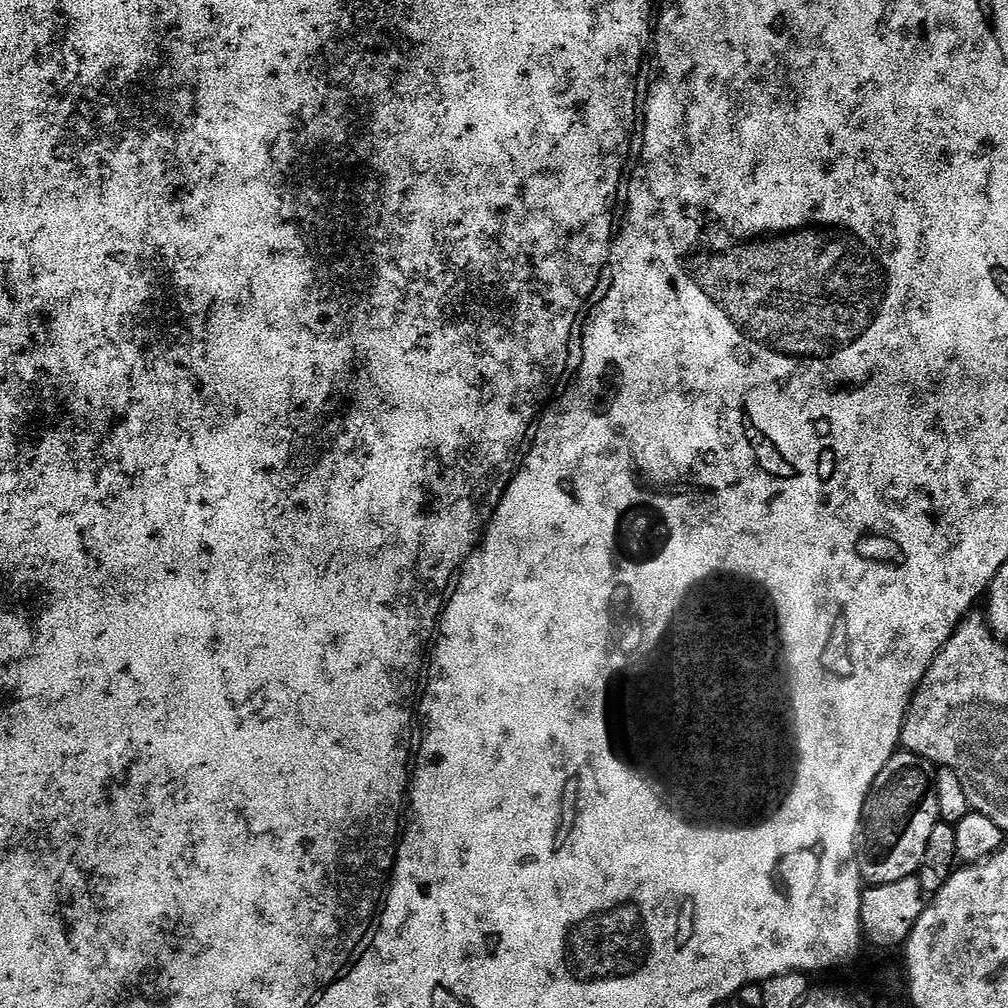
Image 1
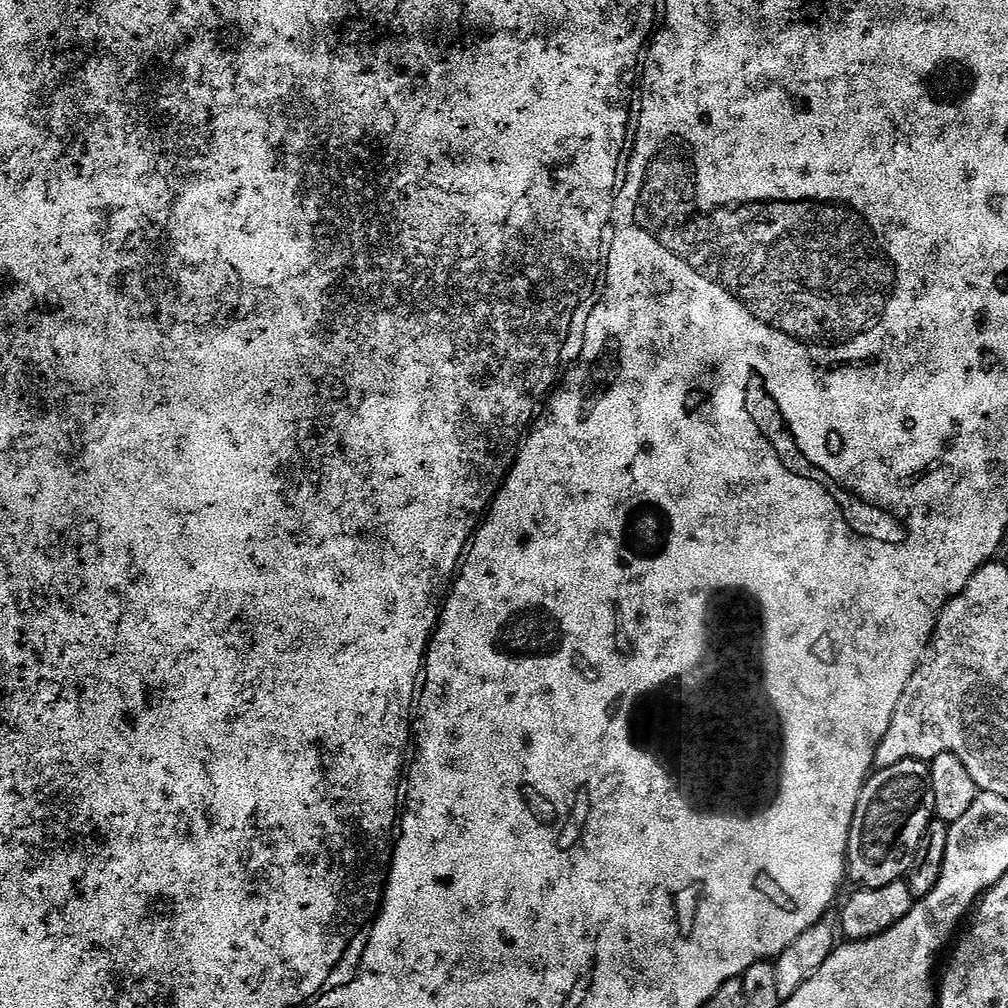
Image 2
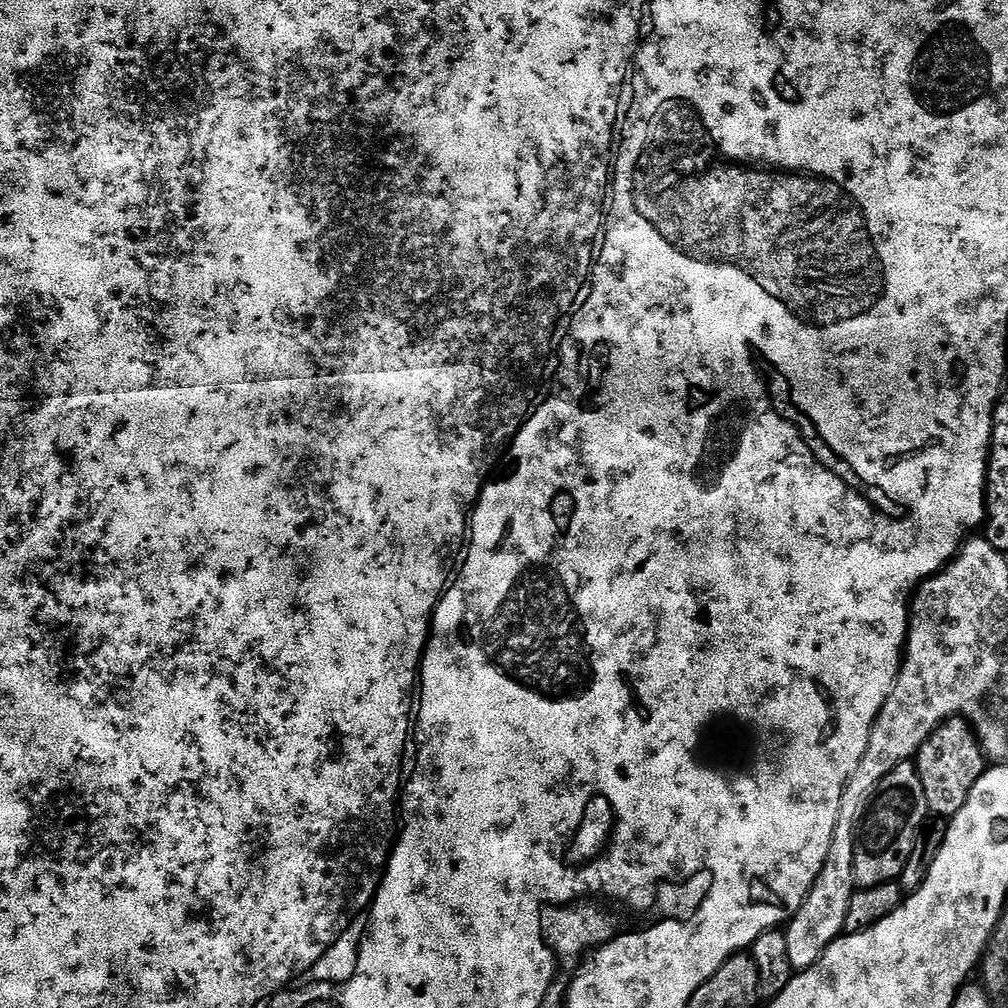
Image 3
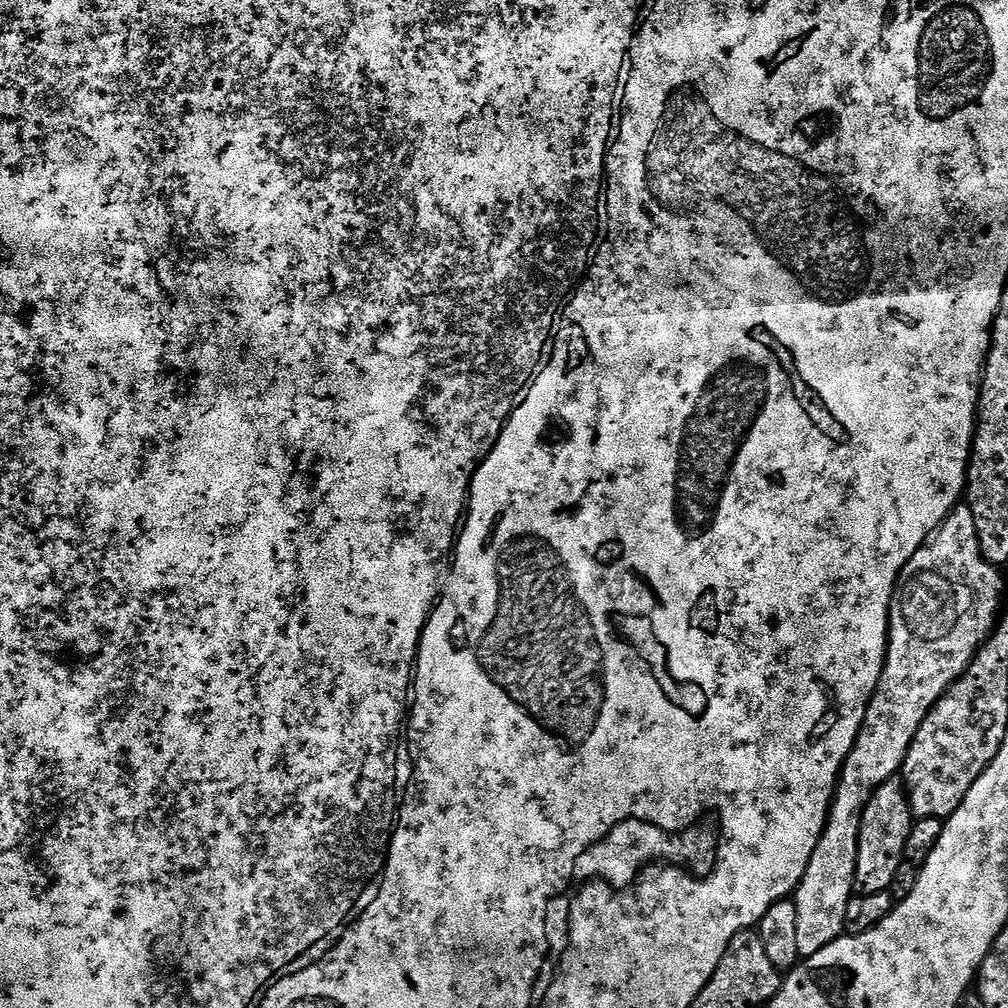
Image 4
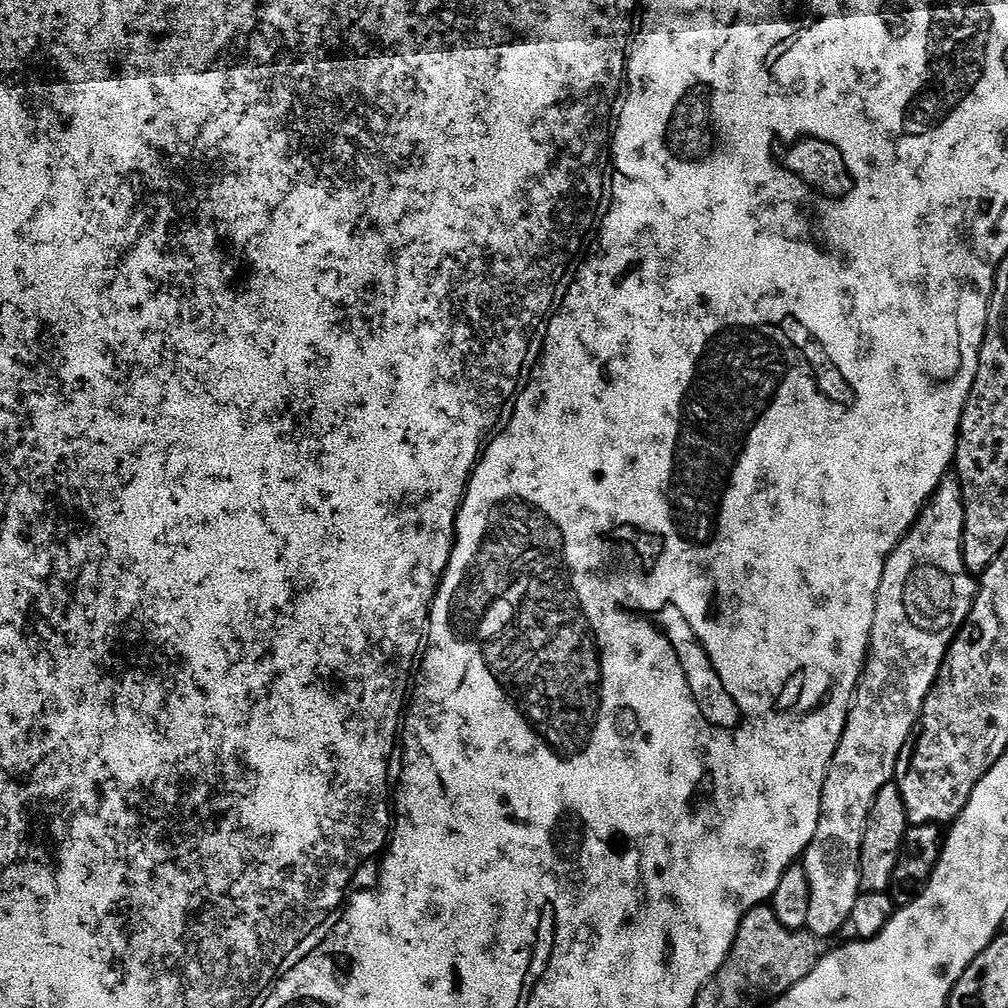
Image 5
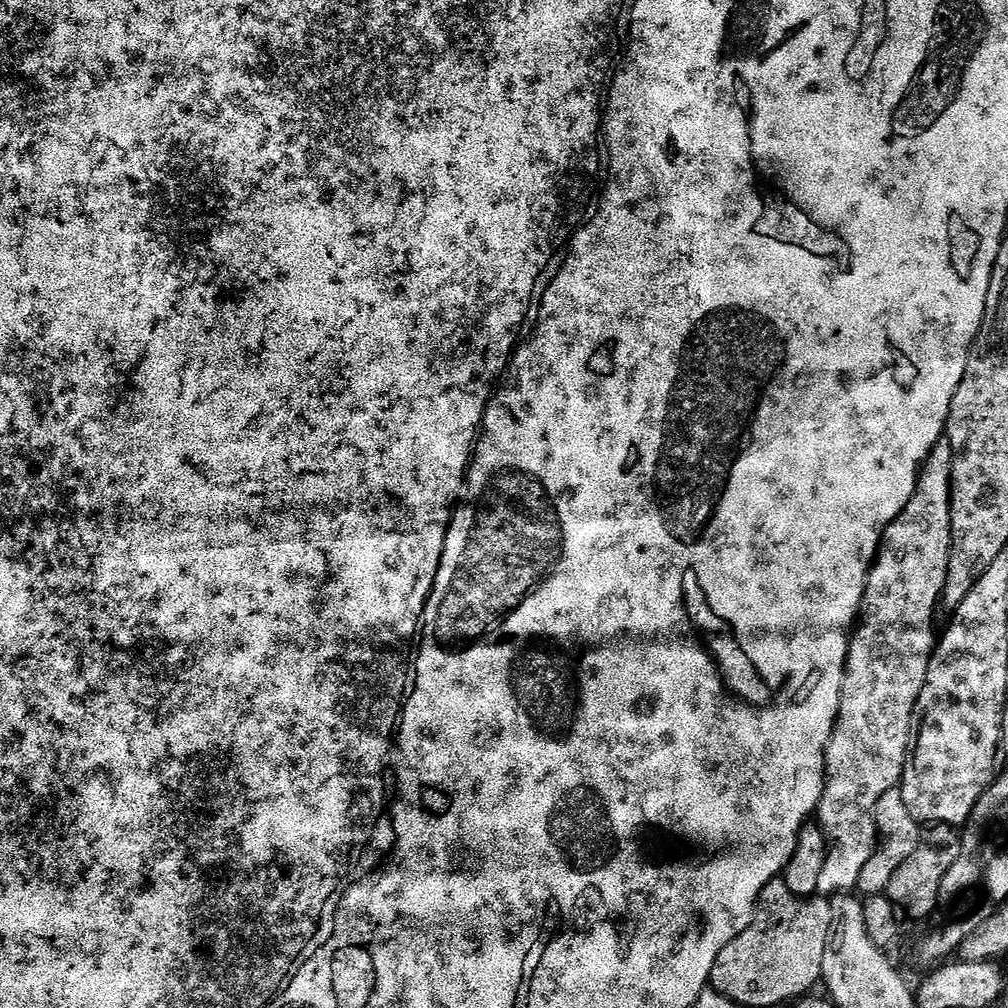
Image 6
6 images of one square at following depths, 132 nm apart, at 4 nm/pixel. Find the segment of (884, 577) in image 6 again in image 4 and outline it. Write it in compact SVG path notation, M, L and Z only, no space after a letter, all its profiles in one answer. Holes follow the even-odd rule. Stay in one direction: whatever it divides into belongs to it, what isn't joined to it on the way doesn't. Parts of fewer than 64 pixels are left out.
M961 502L953 508L949 516L936 527L932 537L900 571L888 615L888 653L884 659L882 678L874 690L872 701L868 703L858 738L840 771L840 782L832 798L824 833L820 835L818 846L814 846L810 866L806 866L806 874L794 893L801 957L818 954L818 950L830 946L830 942L837 940L844 932L846 906L856 886L858 830L862 814L878 786L893 779L903 769L906 754L914 742L914 734L918 734L918 726L922 726L926 714L930 714L945 690L969 668L976 652L996 631L998 617L1002 612L1000 599L1004 596L1004 580L1000 572L1001 569L991 564L978 546L978 530L974 527L972 507L967 502Z

